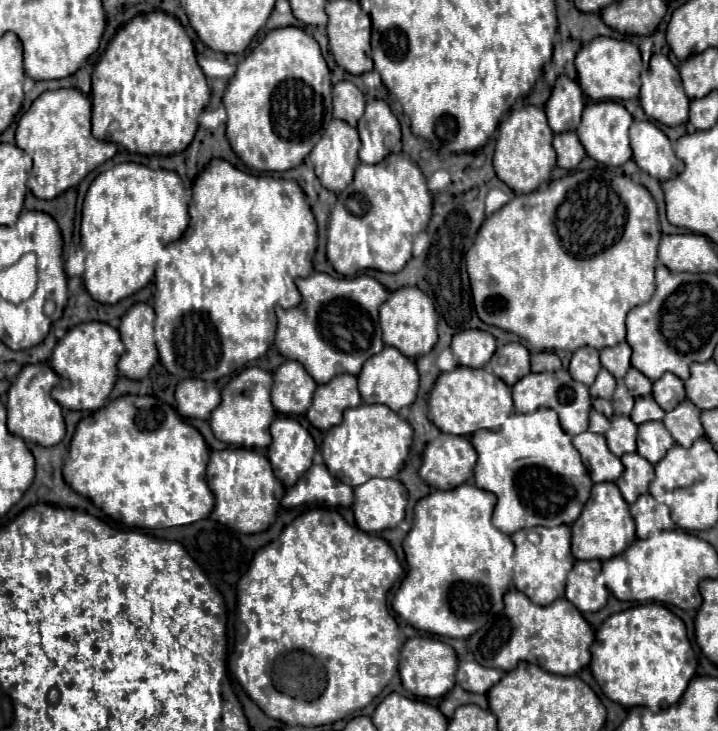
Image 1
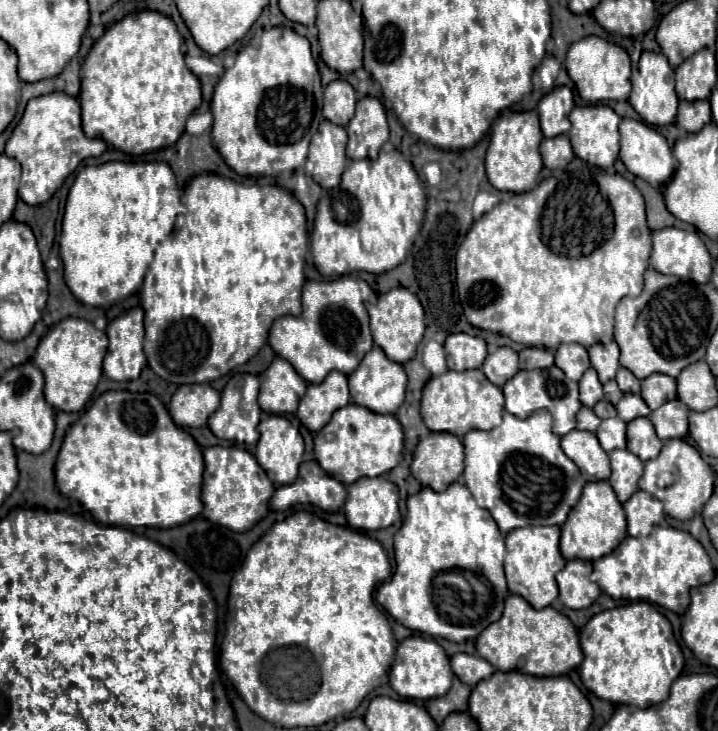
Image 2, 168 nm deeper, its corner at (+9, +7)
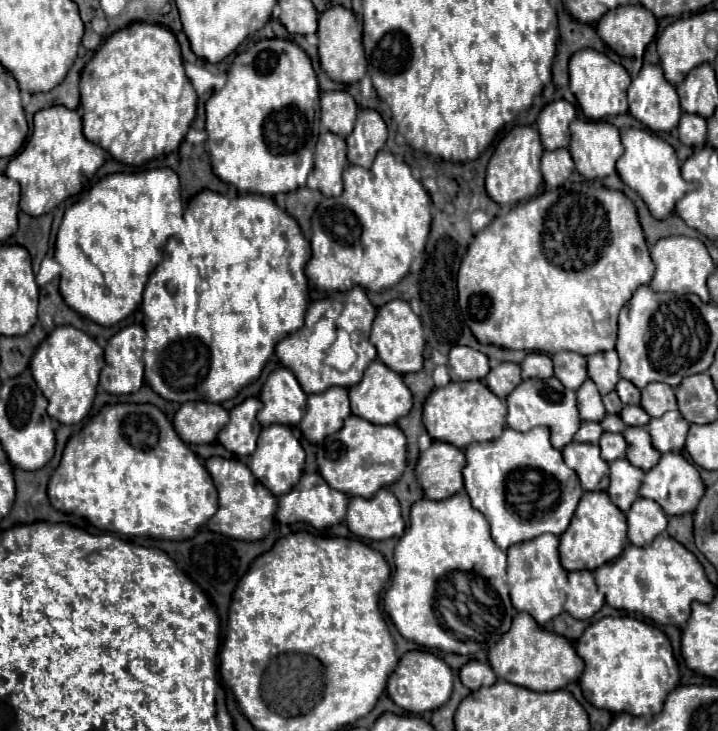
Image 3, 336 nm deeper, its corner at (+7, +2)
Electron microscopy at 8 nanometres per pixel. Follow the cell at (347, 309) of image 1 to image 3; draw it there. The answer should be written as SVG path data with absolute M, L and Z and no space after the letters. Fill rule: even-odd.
M353 287L351 291L335 293L331 297L313 301L307 309L305 325L301 329L293 331L291 335L287 335L285 339L281 339L275 347L275 353L281 361L281 365L285 365L287 369L293 371L293 375L297 377L297 381L299 381L301 389L305 389L305 393L321 393L333 385L341 385L341 387L349 389L357 381L361 381L361 373L365 371L365 365L369 365L369 361L377 359L377 351L369 341L371 323L373 323L375 315L377 315L377 309L371 305L371 301L367 299L367 295L361 287ZM337 329L345 329L351 335L353 349L357 353L357 361L351 365L349 371L337 371L335 367L325 363L327 347L331 347L335 343Z

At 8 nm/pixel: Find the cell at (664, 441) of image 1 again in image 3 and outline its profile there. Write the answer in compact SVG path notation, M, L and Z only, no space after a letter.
M625 427L623 437L627 441L627 459L633 465L641 467L643 471L649 471L653 465L657 465L661 453L653 447L645 427Z

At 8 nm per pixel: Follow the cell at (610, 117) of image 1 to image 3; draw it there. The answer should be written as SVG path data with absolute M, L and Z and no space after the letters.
M575 119L571 125L569 151L575 169L587 179L601 179L615 173L615 163L623 155L619 129L607 121Z

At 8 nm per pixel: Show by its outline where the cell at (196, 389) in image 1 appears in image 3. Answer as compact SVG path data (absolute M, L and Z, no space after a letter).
M187 401L175 413L173 425L185 443L213 443L227 421L229 413L219 403Z

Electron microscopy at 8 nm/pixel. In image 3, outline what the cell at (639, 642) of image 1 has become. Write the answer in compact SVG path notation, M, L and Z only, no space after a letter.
M603 617L589 625L581 639L575 641L579 657L585 661L585 671L579 679L585 699L611 713L657 715L663 709L665 697L679 685L679 665L673 655L667 635L651 623L637 617Z

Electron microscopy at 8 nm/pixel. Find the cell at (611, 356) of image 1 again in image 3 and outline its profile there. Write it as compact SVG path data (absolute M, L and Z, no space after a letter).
M617 351L595 353L587 357L587 371L589 379L595 381L601 395L607 395L615 389L619 381L619 355Z

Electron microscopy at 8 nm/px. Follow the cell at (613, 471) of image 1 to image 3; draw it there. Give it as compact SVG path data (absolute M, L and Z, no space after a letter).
M571 441L561 453L565 463L579 475L585 491L605 491L609 487L609 465L601 459L599 445Z

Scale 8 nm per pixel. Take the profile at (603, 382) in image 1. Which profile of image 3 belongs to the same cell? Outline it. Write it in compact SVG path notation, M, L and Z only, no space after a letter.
M587 379L577 391L577 405L583 421L601 421L601 417L605 417L601 393L597 391L597 385L591 379Z

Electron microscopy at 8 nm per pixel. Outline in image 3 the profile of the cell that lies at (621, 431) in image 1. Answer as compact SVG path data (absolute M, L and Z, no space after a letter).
M605 431L601 435L601 441L599 441L599 447L601 447L601 457L605 461L615 461L615 459L621 459L625 457L625 451L627 451L627 443L625 443L625 437L621 433L609 433Z

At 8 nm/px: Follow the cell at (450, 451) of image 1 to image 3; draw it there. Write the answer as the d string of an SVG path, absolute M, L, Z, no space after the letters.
M433 441L433 445L419 455L415 475L417 475L419 485L425 491L425 497L439 501L439 499L445 499L463 491L463 475L461 475L463 467L465 467L465 455L459 447L451 443L443 443L443 441Z

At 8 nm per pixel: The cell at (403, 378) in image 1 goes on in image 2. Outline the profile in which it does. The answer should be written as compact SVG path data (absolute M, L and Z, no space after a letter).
M373 348L363 356L359 368L349 374L349 392L351 392L351 402L359 404L371 412L379 414L395 414L397 408L405 400L405 386L407 386L407 374L401 364L389 360L381 348Z

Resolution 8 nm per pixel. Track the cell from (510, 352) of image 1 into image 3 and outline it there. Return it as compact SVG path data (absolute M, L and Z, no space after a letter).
M499 363L495 365L487 377L485 385L497 395L497 397L507 397L517 385L521 383L521 369L517 363Z

